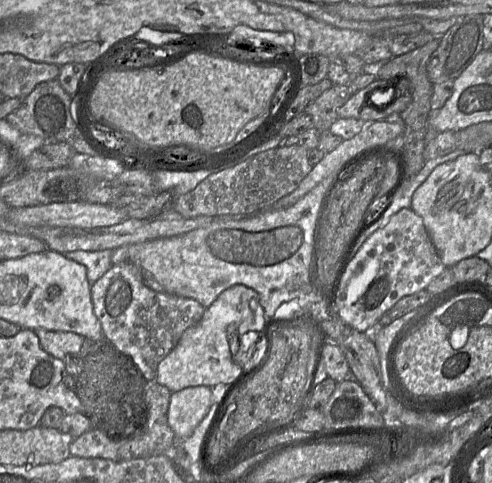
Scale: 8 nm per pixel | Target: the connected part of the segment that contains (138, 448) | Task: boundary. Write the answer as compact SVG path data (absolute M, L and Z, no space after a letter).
M155 380L148 381L145 390L146 423L142 431L129 439L112 439L104 431L91 429L70 443L70 454L82 458L103 458L115 462L168 454L175 448L176 437L168 424L168 408L172 392Z

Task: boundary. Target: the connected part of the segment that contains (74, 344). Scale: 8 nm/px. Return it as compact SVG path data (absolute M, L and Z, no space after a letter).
M43 328L33 330L41 347L53 357L63 360L66 354L78 354L84 337L73 332L50 331Z

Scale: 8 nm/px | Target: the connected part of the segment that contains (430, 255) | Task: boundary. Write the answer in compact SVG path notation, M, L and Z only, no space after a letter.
M411 207L403 208L392 215L384 227L374 231L351 257L333 303L334 308L344 323L364 333L375 325L380 317L402 297L425 290L428 284L445 268L428 236L421 217Z

